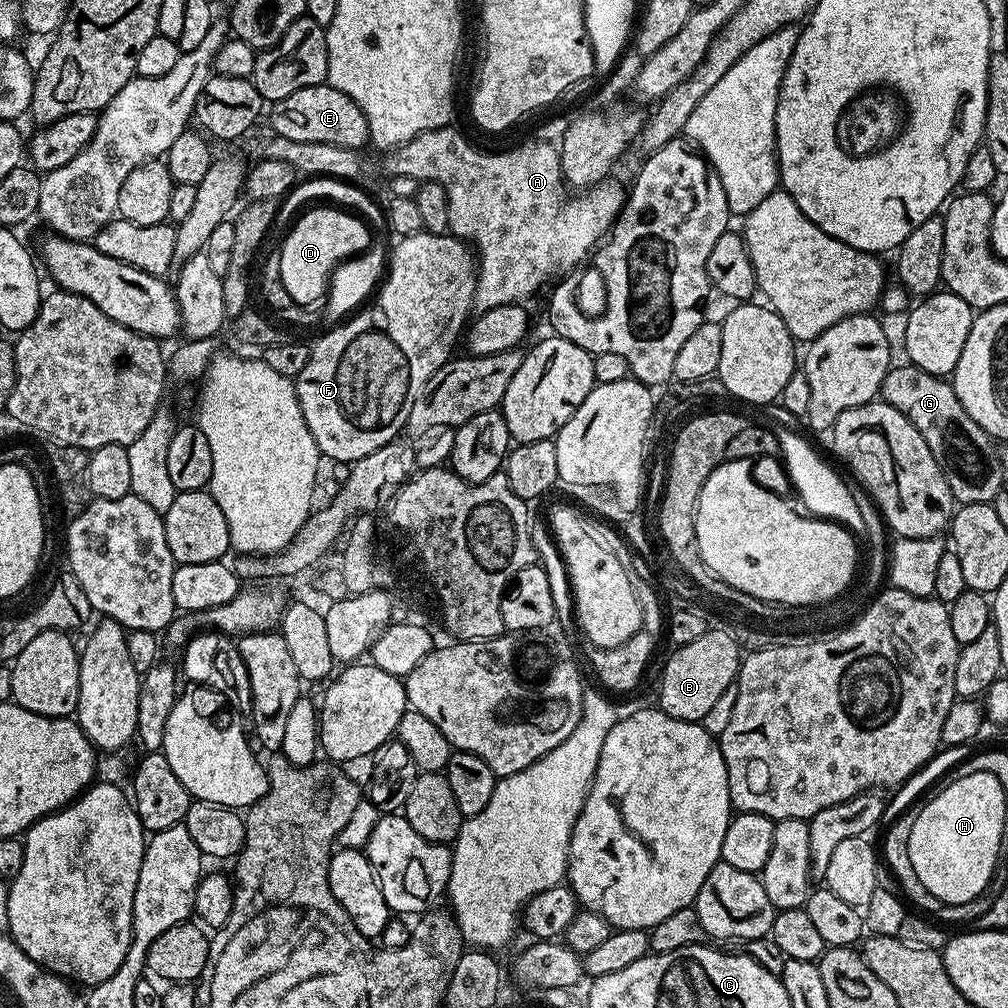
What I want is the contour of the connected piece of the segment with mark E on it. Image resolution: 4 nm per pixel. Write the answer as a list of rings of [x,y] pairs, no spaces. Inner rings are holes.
[[[330,83],[306,86],[306,90],[290,94],[290,98],[275,101],[271,108],[271,131],[282,138],[290,138],[294,142],[330,142],[330,146],[357,150],[369,143],[366,114],[362,114],[354,98],[346,98],[342,90],[334,90]]]

